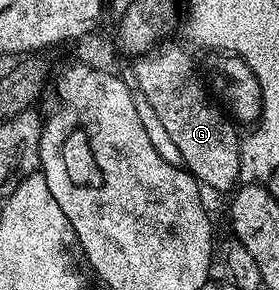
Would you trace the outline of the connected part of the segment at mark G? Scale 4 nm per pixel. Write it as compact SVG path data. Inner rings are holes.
M158 46L134 62L137 63L133 67L133 75L137 78L136 90L139 95L141 90L140 98L143 103L145 98L146 103L144 106L153 110L157 118L154 119L156 126L167 129L175 149L179 149L181 163L196 177L198 183L208 190L210 187L213 191L232 192L241 179L241 139L237 135L238 128L211 102L202 76L200 79L193 68L192 57L181 47L165 46Z

